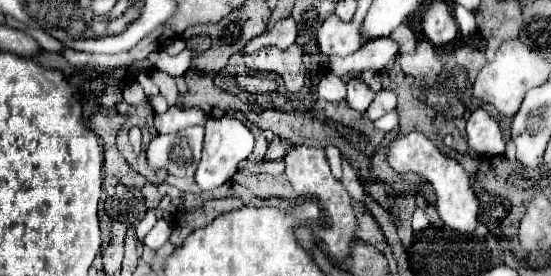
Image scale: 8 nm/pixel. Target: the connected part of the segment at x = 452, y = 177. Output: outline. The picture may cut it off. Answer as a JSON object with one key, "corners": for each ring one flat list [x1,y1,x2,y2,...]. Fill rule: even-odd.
{"corners":[[411,131,405,135,399,135,391,147,387,149,385,161,389,163,389,167,401,175,405,173,419,173,423,175,435,189,437,195,437,211,439,217,443,219,443,223,459,233,473,233,477,227,477,215,479,215,479,199,473,193,469,175,465,173,465,169,455,161,445,157,423,133,419,131]]}

